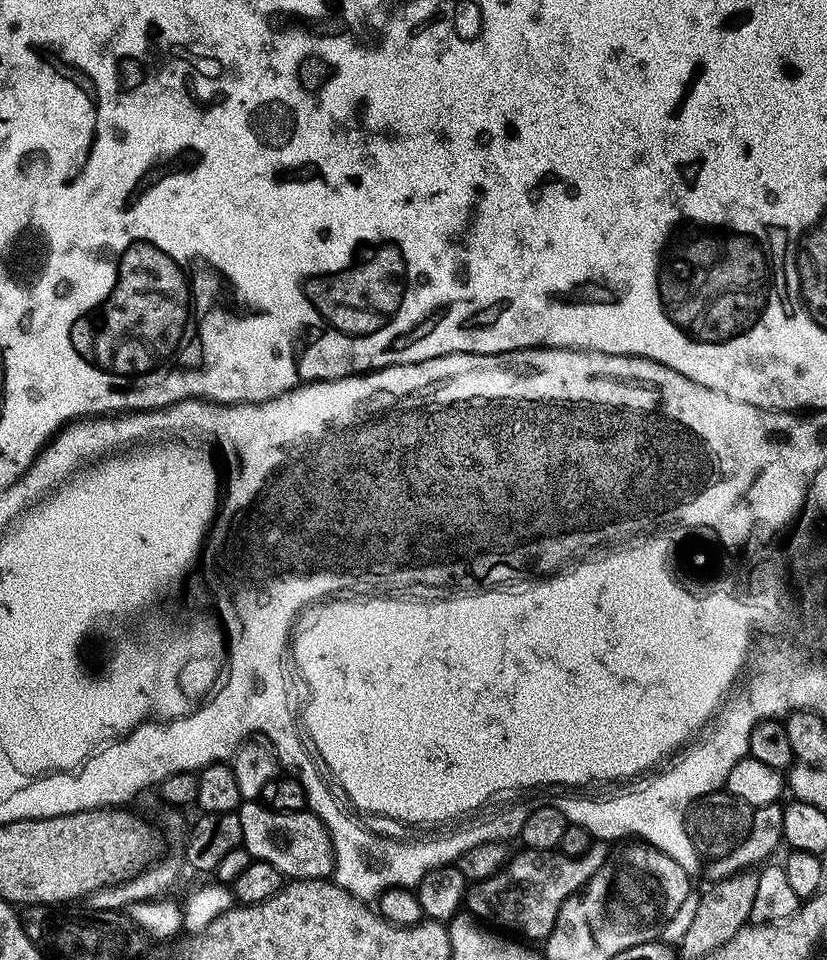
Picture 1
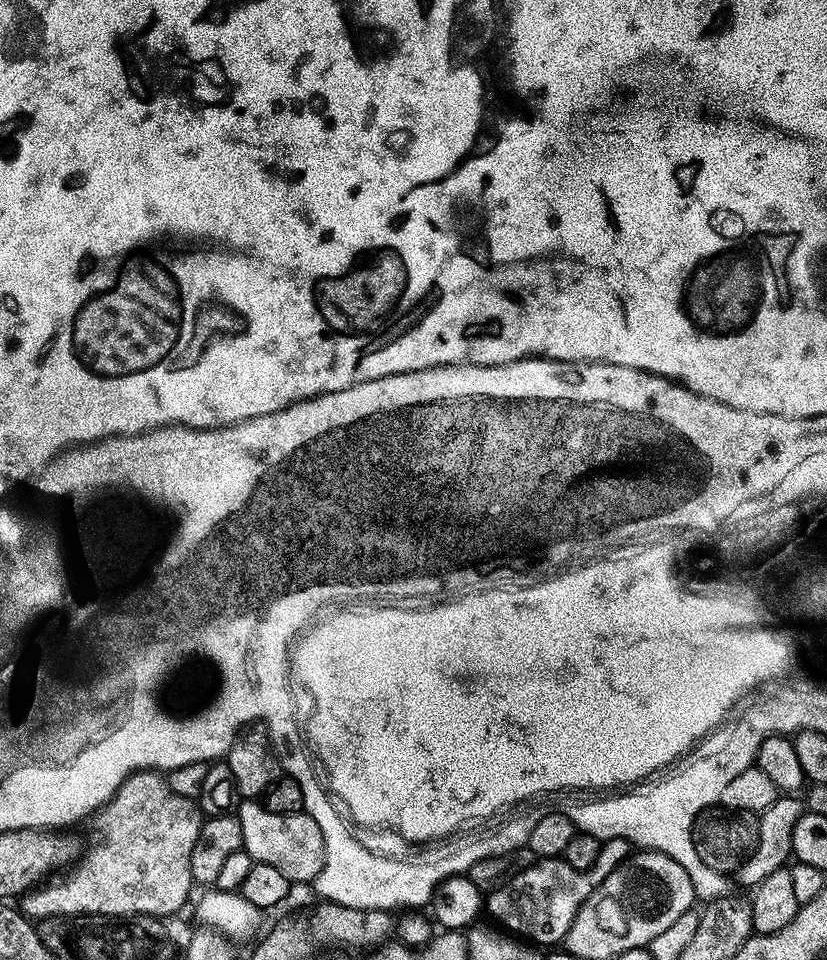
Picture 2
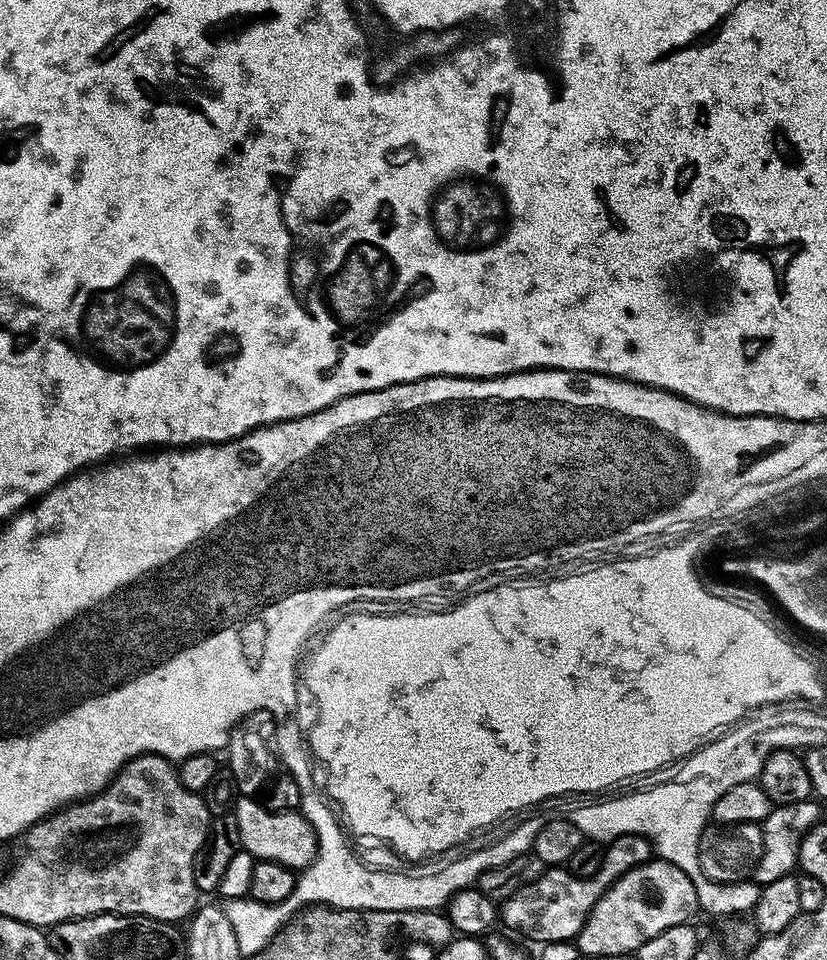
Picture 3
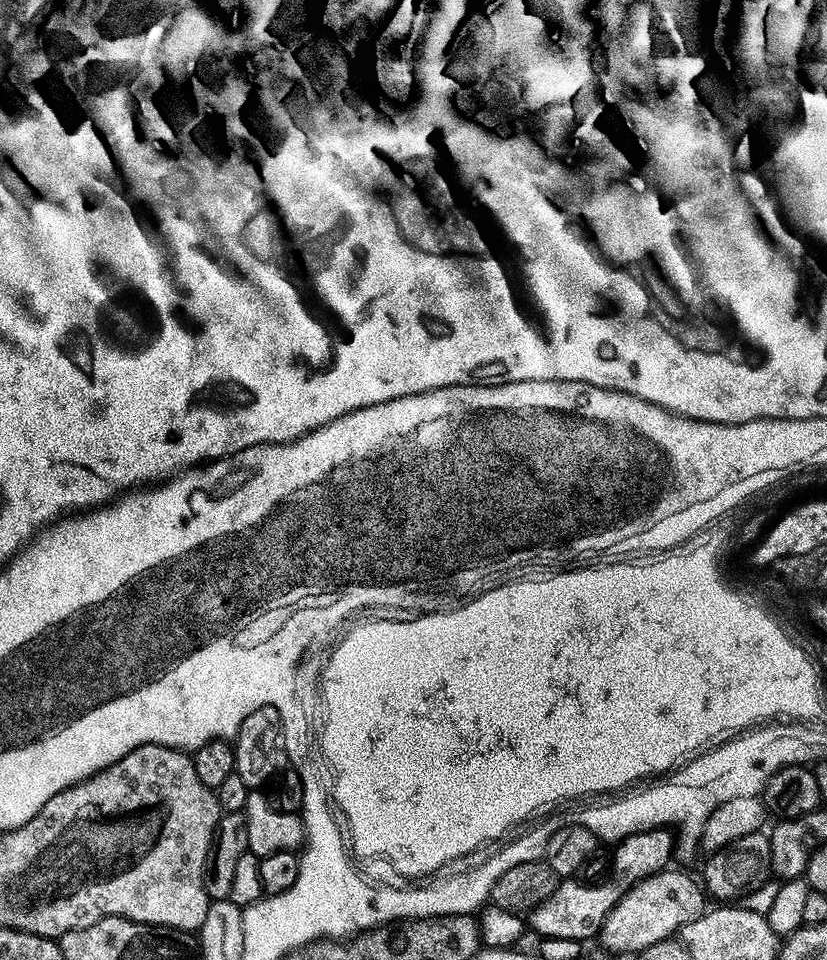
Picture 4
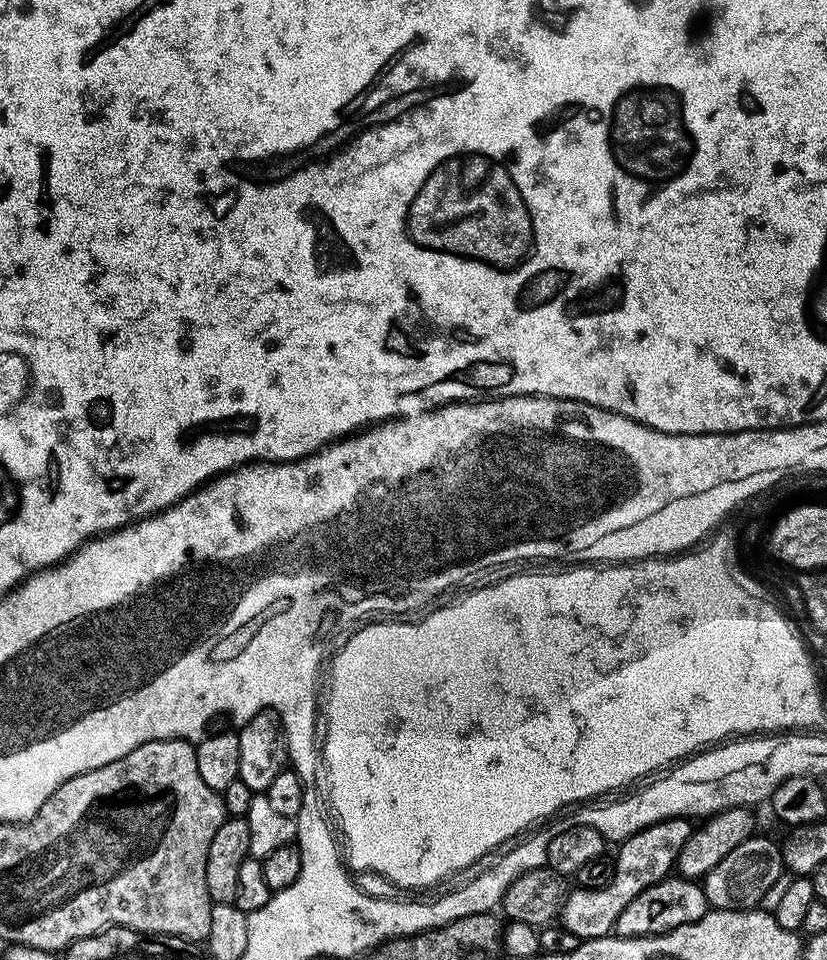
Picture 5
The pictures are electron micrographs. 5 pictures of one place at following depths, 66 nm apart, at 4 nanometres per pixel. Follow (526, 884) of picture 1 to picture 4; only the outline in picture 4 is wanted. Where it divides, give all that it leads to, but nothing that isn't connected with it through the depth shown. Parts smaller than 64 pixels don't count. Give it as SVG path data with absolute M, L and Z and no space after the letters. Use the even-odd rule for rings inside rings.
M667 827L654 828L645 832L630 834L626 839L615 845L610 856L610 871L599 882L581 882L576 878L564 878L557 883L550 898L543 900L537 908L527 913L526 920L537 932L537 937L543 938L574 938L581 942L599 933L606 914L614 910L614 906L630 891L637 882L647 876L653 876L665 871L668 864L674 860L674 836Z

